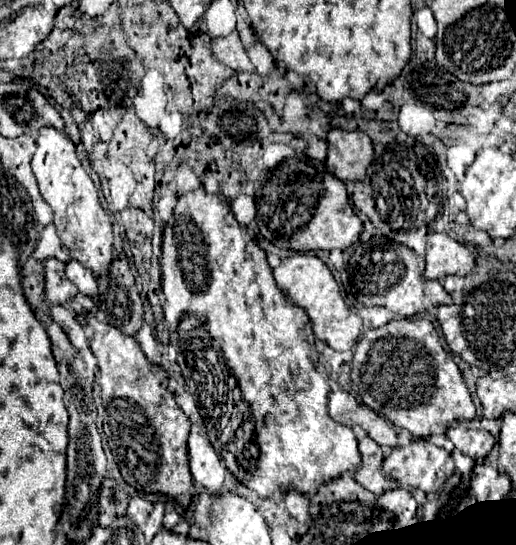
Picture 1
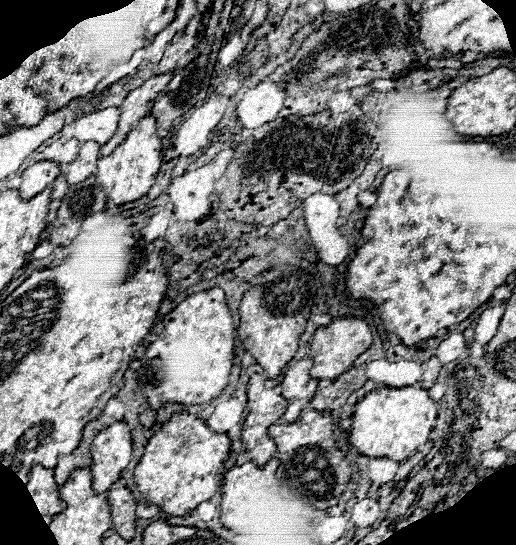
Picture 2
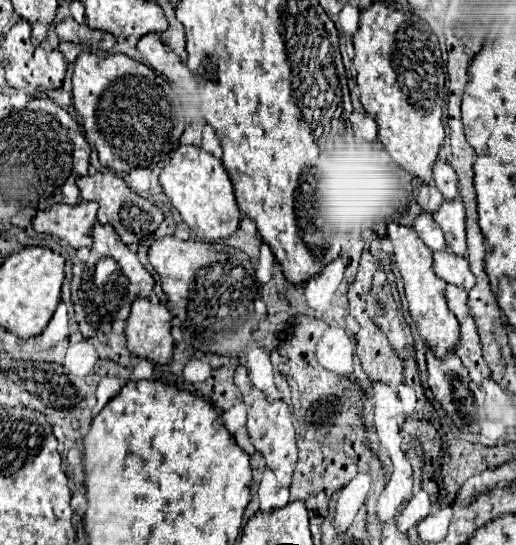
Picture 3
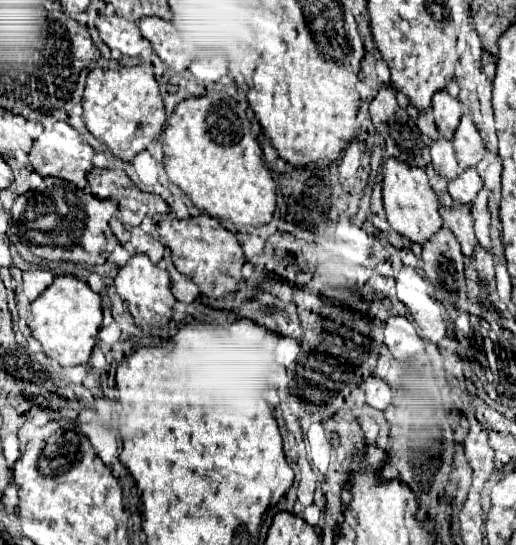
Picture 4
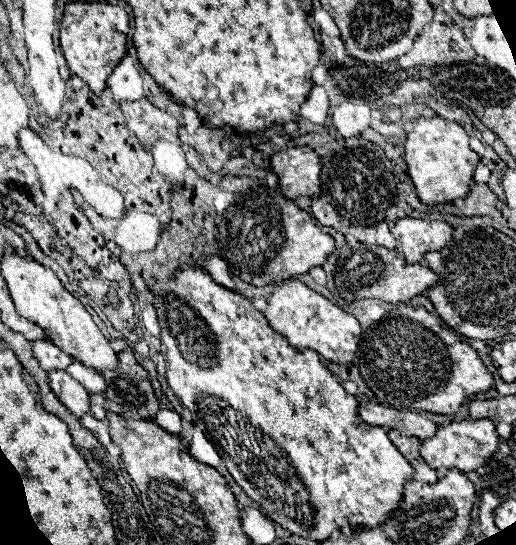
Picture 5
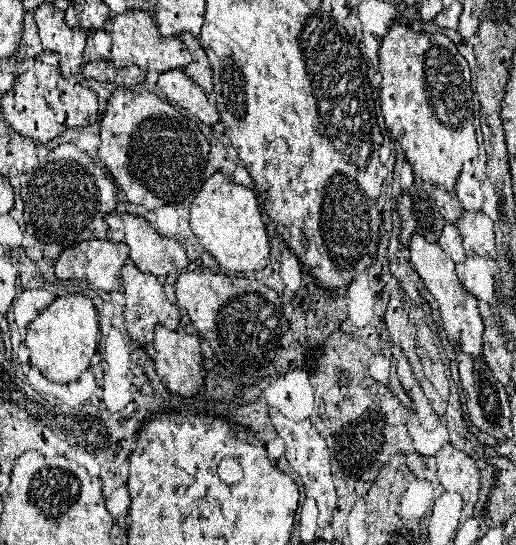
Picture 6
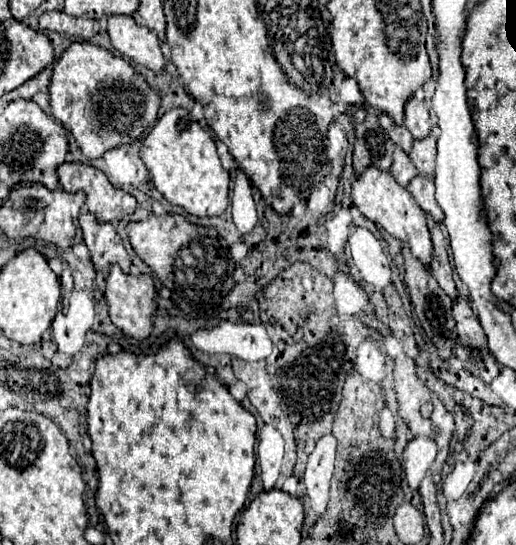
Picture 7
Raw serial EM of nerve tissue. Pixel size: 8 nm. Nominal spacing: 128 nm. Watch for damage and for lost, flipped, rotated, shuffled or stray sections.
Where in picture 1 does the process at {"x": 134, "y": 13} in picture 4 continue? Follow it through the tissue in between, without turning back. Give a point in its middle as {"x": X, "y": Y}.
{"x": 423, "y": 465}

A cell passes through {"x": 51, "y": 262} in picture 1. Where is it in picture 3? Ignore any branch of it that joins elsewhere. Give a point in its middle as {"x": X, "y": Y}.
{"x": 450, "y": 216}

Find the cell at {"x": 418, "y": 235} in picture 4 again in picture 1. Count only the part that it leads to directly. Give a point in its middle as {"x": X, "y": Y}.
{"x": 81, "y": 223}

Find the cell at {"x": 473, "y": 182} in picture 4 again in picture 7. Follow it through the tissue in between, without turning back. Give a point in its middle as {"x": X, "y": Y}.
{"x": 422, "y": 188}

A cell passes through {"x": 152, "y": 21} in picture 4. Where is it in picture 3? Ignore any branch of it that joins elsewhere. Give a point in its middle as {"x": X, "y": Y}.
{"x": 164, "y": 60}

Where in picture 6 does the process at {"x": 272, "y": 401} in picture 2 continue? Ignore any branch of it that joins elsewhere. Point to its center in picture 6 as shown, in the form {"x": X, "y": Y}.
{"x": 160, "y": 256}

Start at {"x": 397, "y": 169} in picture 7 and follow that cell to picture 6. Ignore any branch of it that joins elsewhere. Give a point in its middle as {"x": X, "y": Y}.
{"x": 451, "y": 241}

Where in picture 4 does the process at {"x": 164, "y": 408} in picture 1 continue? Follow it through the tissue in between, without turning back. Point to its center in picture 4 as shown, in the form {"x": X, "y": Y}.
{"x": 413, "y": 27}

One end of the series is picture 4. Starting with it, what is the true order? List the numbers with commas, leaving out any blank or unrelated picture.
4, 2, 7, 6, 3, 5, 1

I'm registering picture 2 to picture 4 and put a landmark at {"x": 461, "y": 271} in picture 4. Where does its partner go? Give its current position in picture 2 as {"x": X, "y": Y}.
{"x": 156, "y": 97}

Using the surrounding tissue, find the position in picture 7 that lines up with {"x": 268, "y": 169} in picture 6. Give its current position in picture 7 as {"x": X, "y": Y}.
{"x": 223, "y": 119}

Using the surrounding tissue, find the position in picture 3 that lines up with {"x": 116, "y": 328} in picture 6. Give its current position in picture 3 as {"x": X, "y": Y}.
{"x": 83, "y": 286}

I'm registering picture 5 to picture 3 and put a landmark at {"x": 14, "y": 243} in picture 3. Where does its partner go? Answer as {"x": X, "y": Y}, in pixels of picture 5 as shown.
{"x": 465, "y": 196}

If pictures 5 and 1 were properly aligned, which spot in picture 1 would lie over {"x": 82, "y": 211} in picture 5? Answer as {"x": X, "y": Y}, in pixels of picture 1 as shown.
{"x": 135, "y": 131}

